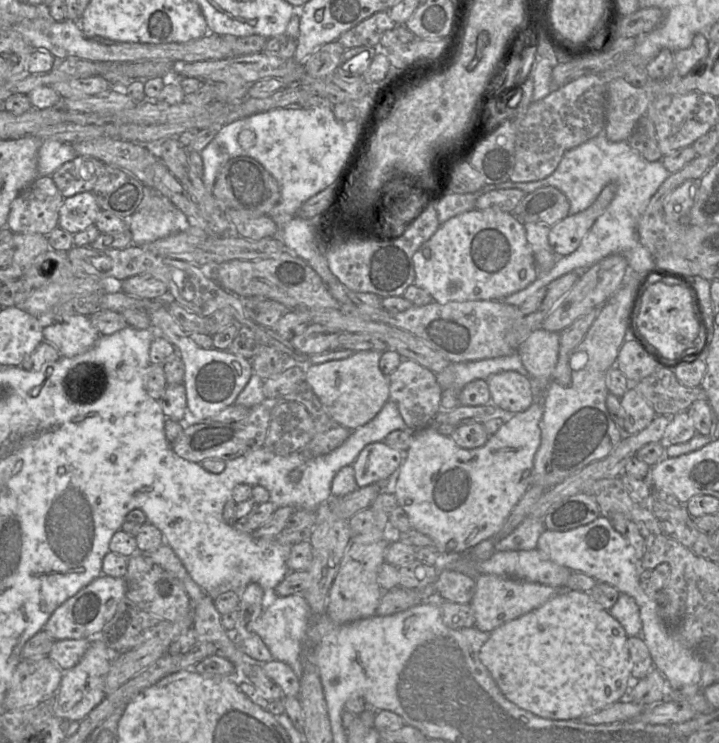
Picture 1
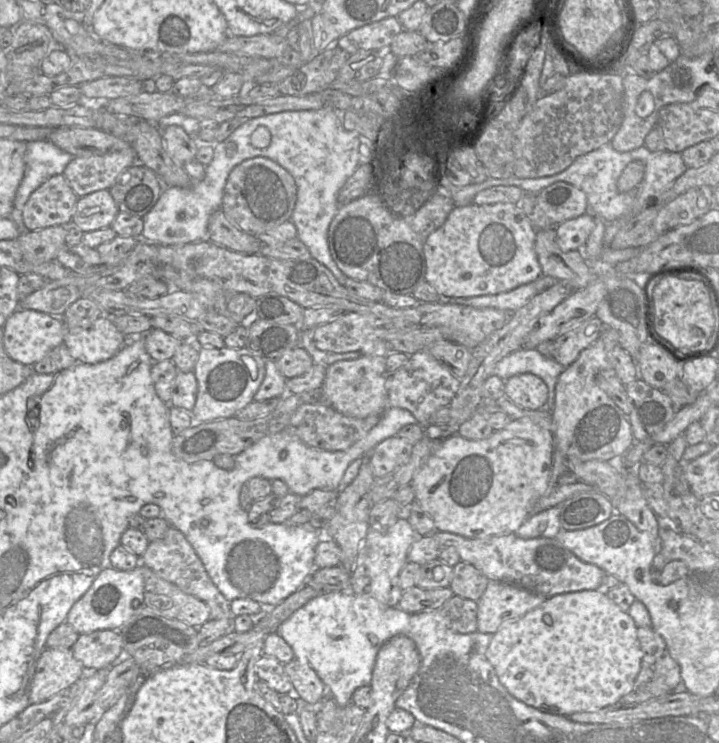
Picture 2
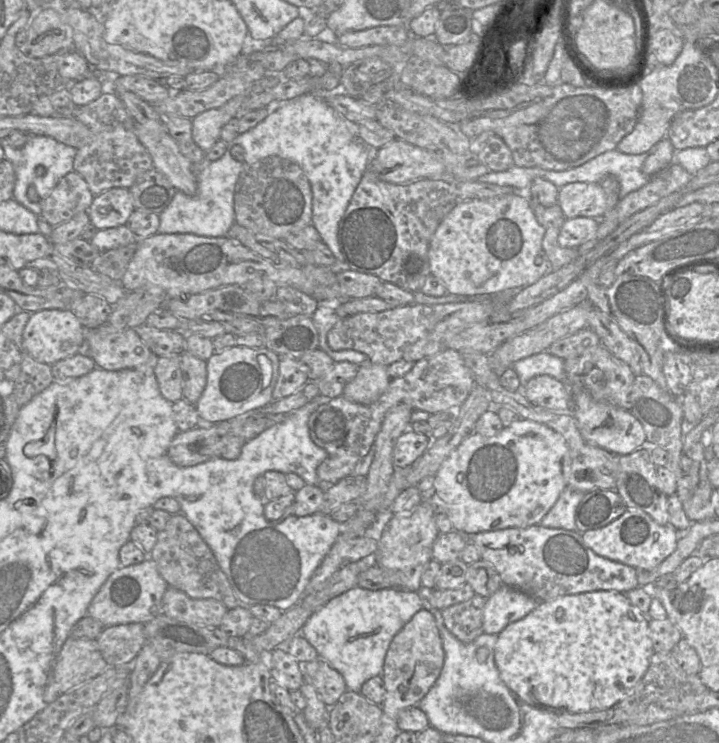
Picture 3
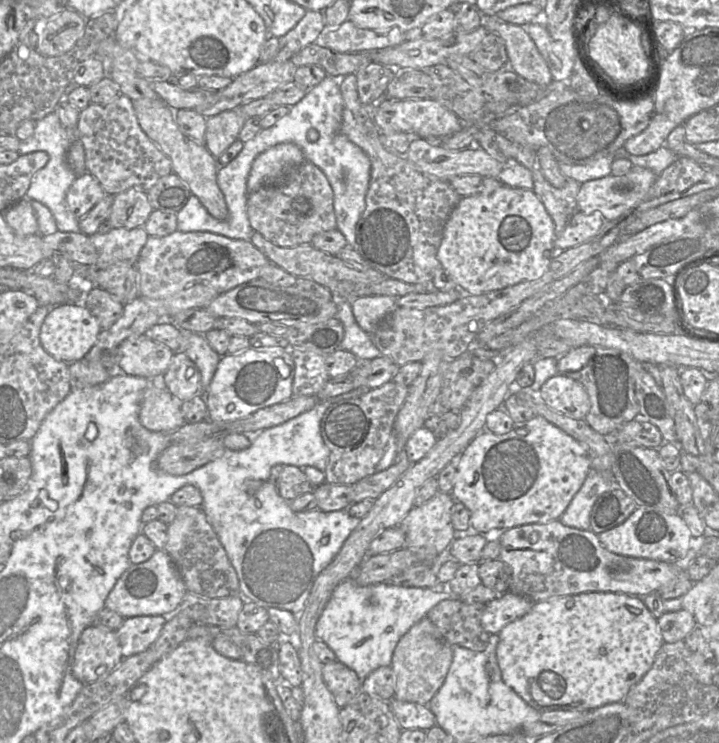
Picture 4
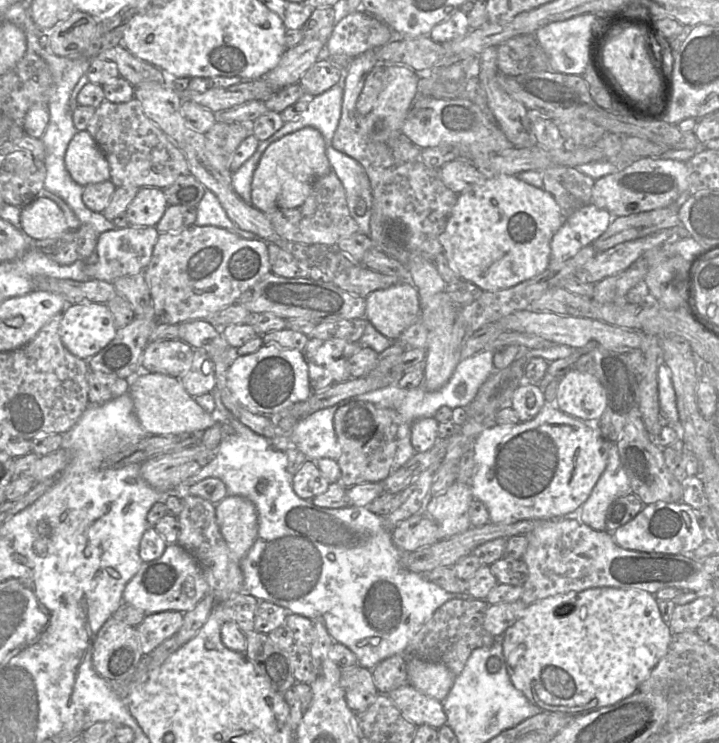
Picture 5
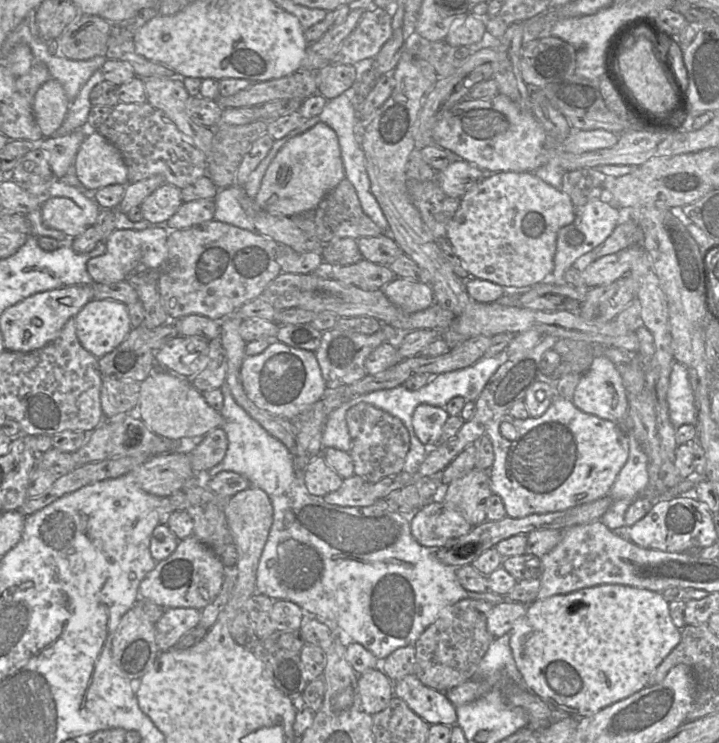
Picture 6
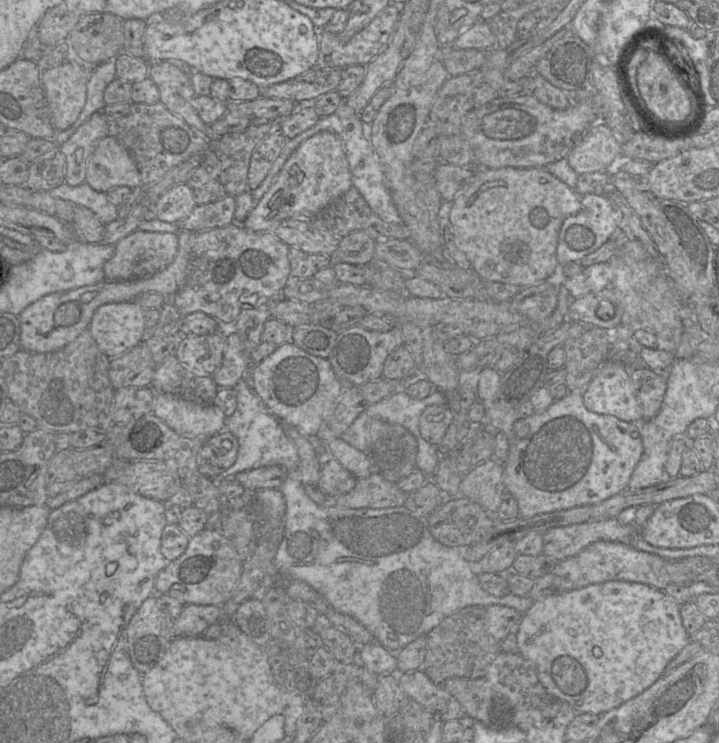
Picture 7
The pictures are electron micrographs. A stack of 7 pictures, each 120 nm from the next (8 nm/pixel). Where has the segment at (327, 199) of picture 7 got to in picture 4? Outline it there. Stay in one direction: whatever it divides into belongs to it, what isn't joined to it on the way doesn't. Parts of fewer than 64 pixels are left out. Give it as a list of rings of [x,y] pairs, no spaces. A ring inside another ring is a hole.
[[[281,143],[259,154],[247,178],[247,197],[262,187],[284,181],[288,172],[306,161],[303,151],[294,143]]]

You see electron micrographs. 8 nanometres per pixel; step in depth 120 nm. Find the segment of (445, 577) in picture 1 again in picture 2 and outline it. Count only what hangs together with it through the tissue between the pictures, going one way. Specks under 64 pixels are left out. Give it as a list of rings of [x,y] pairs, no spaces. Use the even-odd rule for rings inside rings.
[[[460,561],[453,566],[453,578],[448,587],[454,595],[478,601],[490,580],[473,565]]]

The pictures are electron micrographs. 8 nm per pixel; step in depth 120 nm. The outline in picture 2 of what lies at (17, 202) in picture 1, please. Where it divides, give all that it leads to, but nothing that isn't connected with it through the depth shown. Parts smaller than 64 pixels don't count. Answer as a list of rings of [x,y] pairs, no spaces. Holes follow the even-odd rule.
[[[63,174],[50,177],[30,195],[23,208],[26,230],[69,224],[78,198]]]

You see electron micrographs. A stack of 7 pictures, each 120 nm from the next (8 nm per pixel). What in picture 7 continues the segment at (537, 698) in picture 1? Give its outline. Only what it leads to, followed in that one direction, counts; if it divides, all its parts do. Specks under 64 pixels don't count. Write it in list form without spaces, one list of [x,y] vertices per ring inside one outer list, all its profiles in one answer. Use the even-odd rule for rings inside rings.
[[[623,580],[591,584],[579,589],[554,593],[534,601],[533,605],[521,617],[516,636],[519,654],[535,666],[540,683],[550,694],[569,703],[577,714],[597,715],[619,707],[648,689],[662,676],[667,664],[687,645],[689,638],[683,626],[680,605],[675,600],[663,590],[647,584]]]

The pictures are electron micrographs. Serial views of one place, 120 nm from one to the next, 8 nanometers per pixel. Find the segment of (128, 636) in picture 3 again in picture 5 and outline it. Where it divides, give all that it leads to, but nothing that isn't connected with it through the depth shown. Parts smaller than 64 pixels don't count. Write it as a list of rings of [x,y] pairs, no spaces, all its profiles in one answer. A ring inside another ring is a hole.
[[[179,611],[147,613],[136,627],[142,654],[150,653],[165,640],[173,637],[181,628],[183,619],[184,613]]]

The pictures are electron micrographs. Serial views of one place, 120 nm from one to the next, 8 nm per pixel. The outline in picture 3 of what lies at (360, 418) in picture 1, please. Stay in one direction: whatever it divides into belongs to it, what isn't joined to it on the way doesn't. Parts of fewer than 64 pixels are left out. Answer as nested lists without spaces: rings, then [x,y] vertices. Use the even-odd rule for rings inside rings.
[[[367,359],[360,364],[356,376],[344,386],[342,396],[358,404],[372,404],[386,392],[390,380],[385,366]]]

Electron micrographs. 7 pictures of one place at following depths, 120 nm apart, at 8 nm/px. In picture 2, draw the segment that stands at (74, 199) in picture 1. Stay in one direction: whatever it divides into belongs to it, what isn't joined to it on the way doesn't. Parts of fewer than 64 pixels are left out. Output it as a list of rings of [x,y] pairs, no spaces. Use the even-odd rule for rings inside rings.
[[[99,190],[78,198],[72,223],[84,233],[109,228],[119,209],[108,190]]]

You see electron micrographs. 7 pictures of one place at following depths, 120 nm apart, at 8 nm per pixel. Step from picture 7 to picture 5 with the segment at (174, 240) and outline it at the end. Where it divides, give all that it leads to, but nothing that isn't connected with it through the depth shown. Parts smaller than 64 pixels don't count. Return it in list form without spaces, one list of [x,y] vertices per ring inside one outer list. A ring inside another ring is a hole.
[[[128,226],[100,233],[95,250],[98,254],[98,261],[85,266],[84,273],[89,279],[113,283],[117,278],[145,271],[151,261],[159,235],[156,227],[152,226]]]

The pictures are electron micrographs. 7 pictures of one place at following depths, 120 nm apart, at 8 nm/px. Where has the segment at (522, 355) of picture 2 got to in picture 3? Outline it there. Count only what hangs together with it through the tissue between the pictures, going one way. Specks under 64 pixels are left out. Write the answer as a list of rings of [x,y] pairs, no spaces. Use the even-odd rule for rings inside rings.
[[[548,351],[518,360],[513,363],[511,368],[517,373],[521,387],[526,385],[530,379],[540,375],[548,375],[560,382],[567,383],[564,360]]]

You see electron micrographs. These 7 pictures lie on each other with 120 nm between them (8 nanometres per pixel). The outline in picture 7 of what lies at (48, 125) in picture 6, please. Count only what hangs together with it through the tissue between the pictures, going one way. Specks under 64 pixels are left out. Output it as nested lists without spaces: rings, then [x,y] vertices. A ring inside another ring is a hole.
[[[74,61],[42,71],[42,87],[57,131],[66,130],[79,117],[86,103],[90,74]]]

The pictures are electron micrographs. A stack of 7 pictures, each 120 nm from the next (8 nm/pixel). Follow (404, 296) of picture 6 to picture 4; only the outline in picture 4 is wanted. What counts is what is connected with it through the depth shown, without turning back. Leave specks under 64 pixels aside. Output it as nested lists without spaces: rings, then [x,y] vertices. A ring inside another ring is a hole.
[[[372,295],[353,299],[350,304],[355,321],[365,332],[374,332],[379,323],[397,308],[396,298]]]

